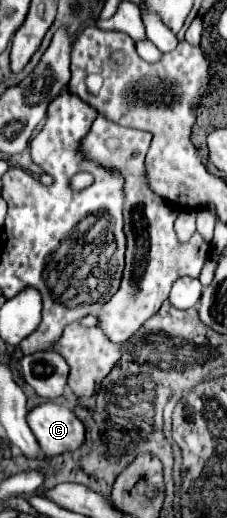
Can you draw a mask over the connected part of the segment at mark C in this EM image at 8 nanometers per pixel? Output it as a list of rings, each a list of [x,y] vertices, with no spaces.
[[[44,402],[28,412],[28,426],[36,434],[46,456],[78,450],[86,440],[86,428],[64,404]]]

